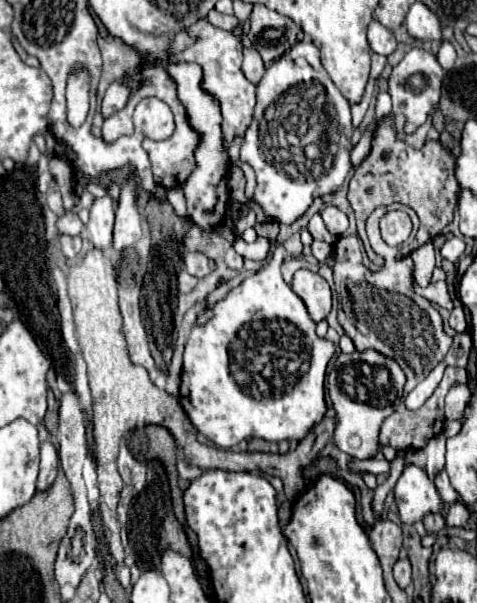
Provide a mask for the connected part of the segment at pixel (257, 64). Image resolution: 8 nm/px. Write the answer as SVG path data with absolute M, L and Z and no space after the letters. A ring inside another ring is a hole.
M245 47L243 49L243 73L251 83L259 83L263 73L265 73L265 65L261 55L253 49L253 47Z

